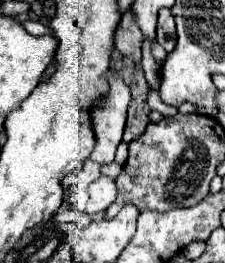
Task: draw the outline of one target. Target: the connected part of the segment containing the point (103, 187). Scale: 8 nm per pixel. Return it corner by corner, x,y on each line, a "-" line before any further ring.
102,175
98,181
94,181
88,187
88,193
90,193
90,199
88,199
86,211
88,213
104,213
110,207
110,203
116,199
116,185
110,177

